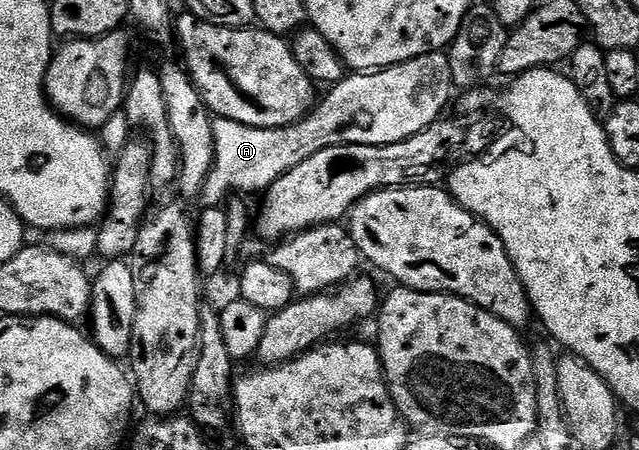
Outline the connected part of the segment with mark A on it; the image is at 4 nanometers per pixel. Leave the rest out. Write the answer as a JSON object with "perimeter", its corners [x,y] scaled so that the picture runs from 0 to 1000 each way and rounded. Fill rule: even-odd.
{"perimeter":[[[692,113],[653,124],[610,151],[545,164],[538,178],[527,182],[510,204],[513,209],[509,220],[504,227],[501,222],[487,249],[462,276],[444,278],[441,284],[396,284],[368,267],[357,267],[354,260],[335,262],[332,296],[336,356],[313,420],[310,458],[315,464],[344,462],[362,427],[410,431],[457,371],[465,371],[468,362],[474,362],[513,324],[606,324],[629,316],[631,309],[642,307],[643,300],[678,278],[695,253],[692,247],[701,233],[709,204],[703,124]]]}

